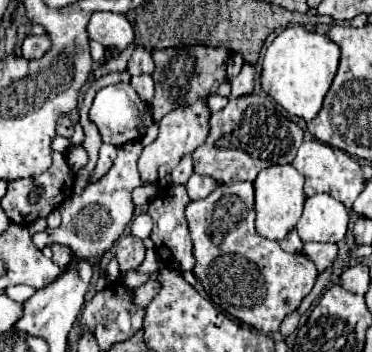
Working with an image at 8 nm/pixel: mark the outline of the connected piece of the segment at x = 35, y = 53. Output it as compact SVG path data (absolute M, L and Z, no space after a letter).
M28 35L22 43L22 55L26 59L40 59L50 49L48 35Z

